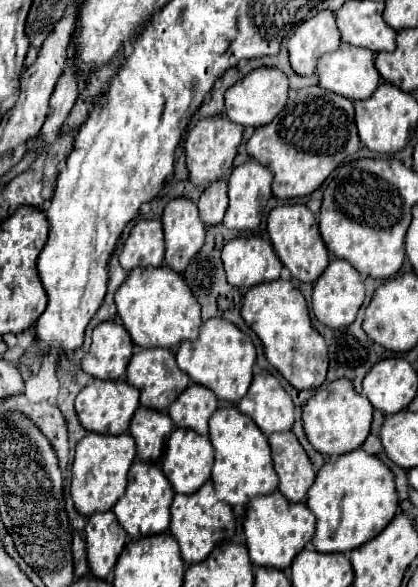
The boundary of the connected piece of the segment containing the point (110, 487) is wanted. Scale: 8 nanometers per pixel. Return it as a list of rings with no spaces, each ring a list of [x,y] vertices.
[[[87,434],[75,450],[75,460],[71,466],[71,498],[75,502],[75,510],[83,516],[91,516],[95,512],[111,510],[125,494],[127,474],[135,460],[135,442],[129,434],[119,436],[103,436],[103,434]]]

